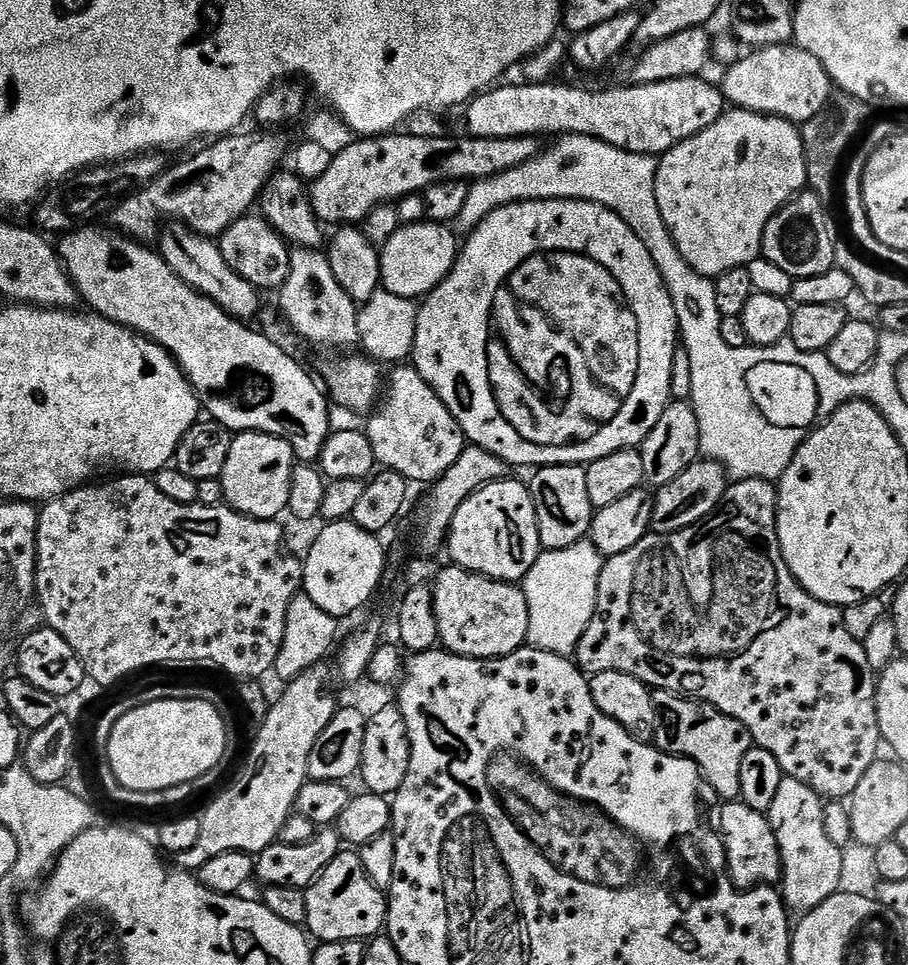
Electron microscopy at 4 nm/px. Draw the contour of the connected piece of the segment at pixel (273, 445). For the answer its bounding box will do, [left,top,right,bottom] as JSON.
[219,432,297,520]

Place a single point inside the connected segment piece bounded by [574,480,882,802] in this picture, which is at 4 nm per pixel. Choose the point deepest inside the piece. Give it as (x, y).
(711, 612)

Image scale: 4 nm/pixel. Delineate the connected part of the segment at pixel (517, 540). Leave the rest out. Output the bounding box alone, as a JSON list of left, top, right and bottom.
[446,478,542,581]

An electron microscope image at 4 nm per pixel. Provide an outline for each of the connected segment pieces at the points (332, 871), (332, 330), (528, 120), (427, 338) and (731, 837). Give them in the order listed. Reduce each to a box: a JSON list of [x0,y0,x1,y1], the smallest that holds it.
[[305,850,388,942],[278,248,360,350],[464,76,724,157],[410,200,681,470],[715,802,782,890]]

